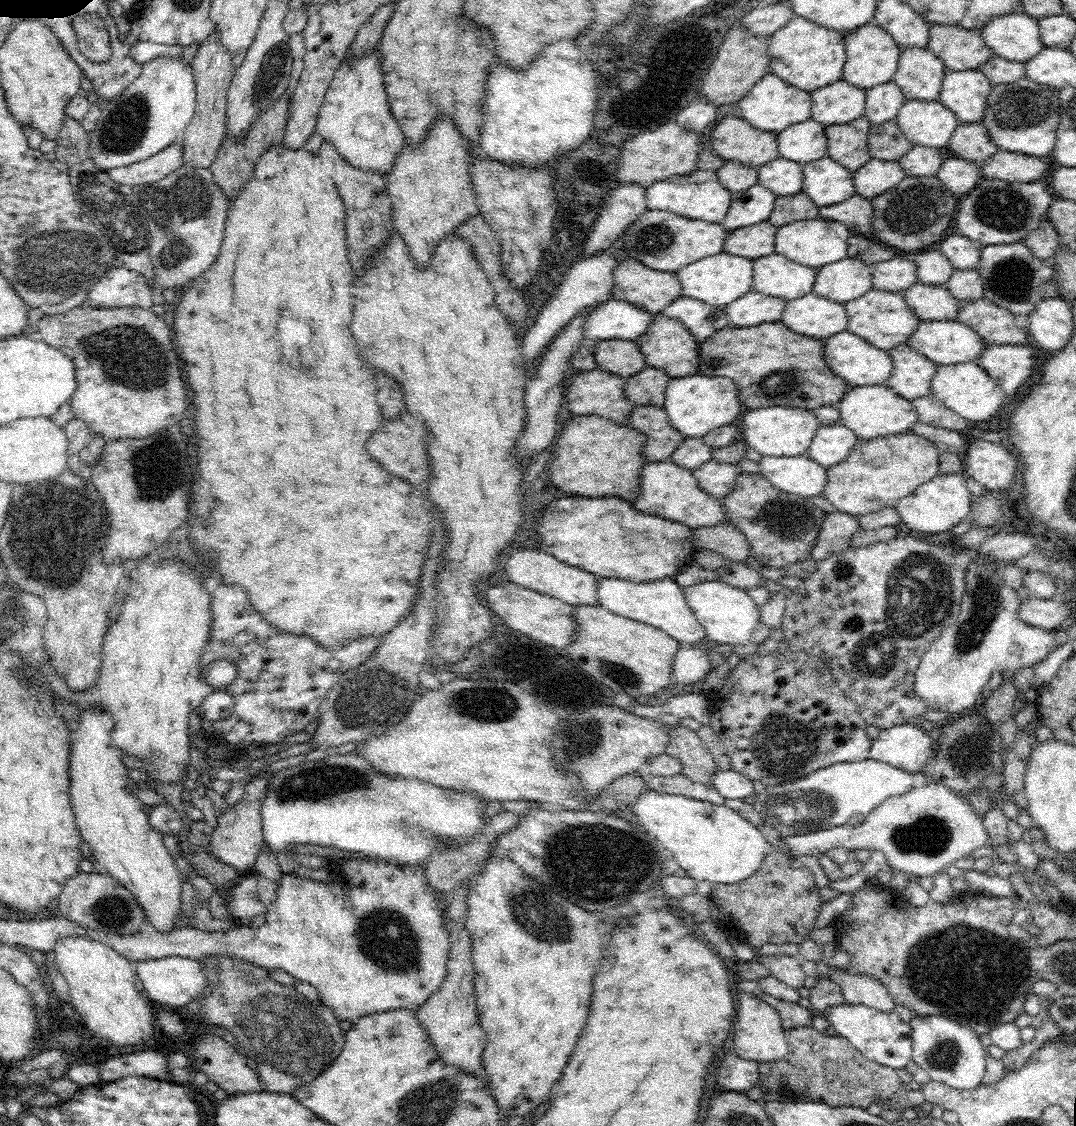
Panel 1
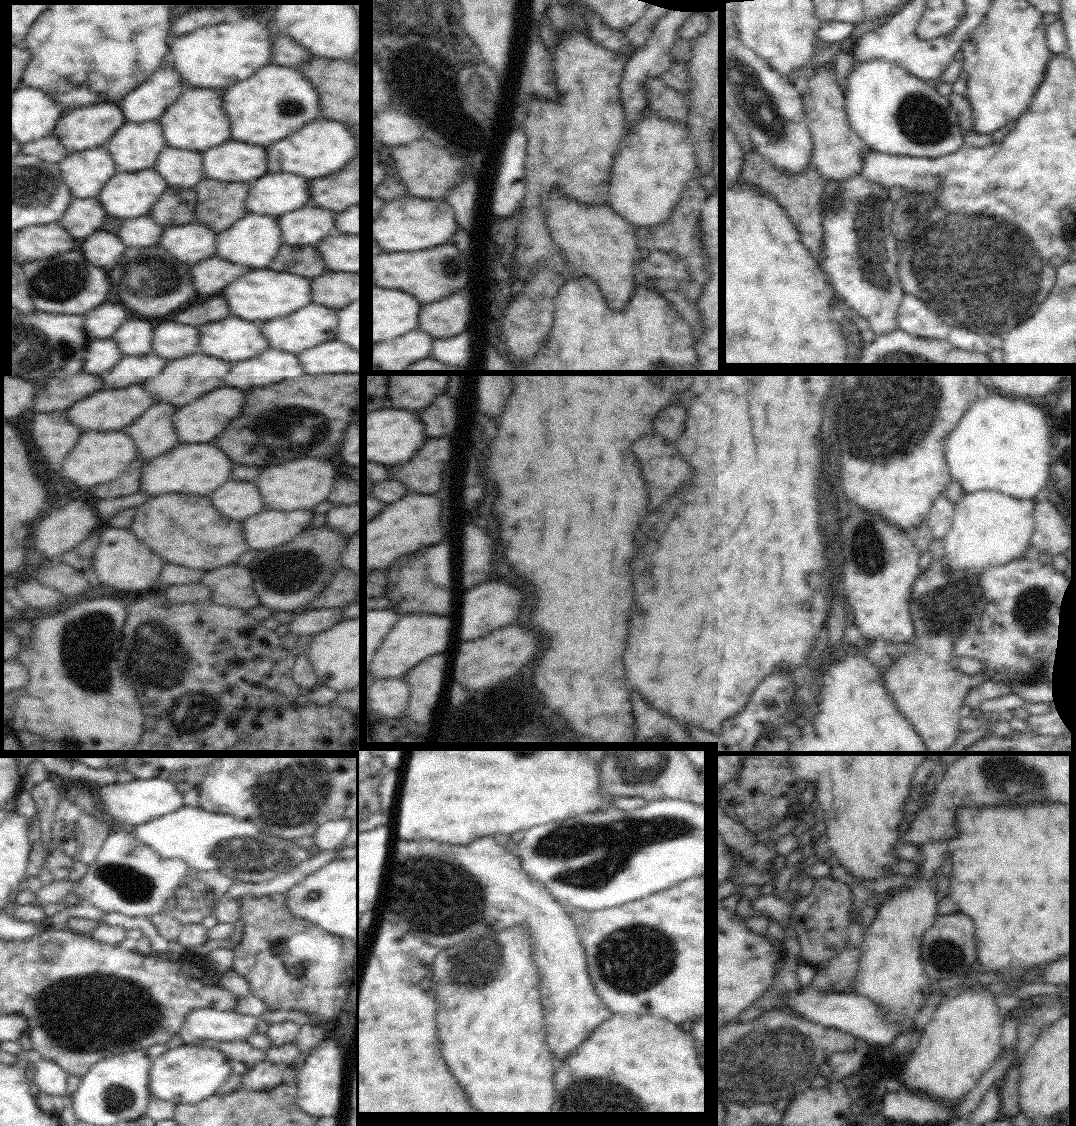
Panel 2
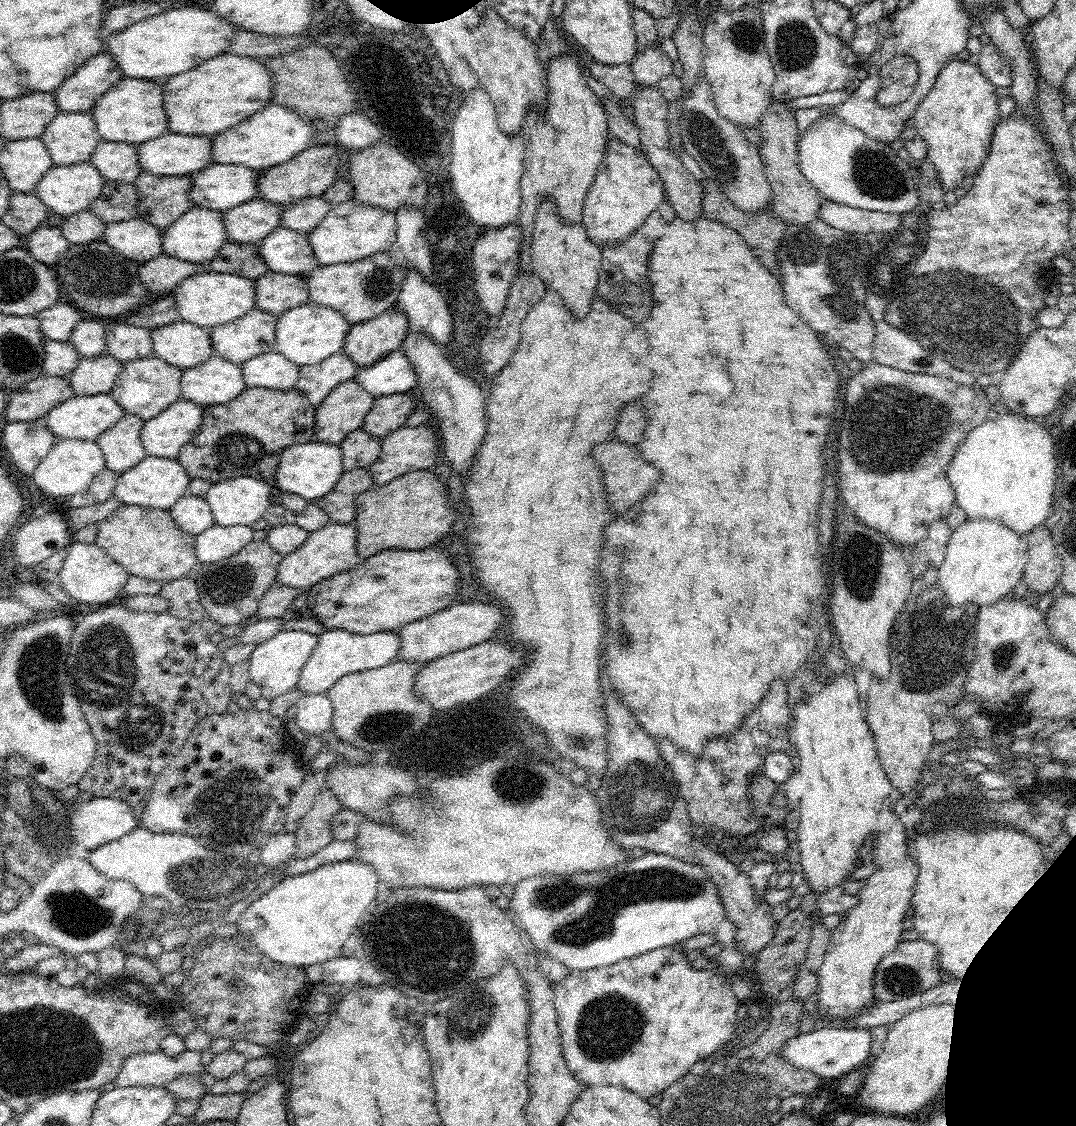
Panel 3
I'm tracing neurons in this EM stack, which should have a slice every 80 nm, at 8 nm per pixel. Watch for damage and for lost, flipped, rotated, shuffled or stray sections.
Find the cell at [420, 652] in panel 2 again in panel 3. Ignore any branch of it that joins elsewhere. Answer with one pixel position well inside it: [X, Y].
[338, 653]

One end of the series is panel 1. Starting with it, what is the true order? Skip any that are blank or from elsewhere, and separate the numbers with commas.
1, 3, 2

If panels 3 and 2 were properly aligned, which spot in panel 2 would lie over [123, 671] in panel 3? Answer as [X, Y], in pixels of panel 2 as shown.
[176, 657]

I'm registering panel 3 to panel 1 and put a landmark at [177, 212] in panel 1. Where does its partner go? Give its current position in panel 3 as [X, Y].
[825, 259]

